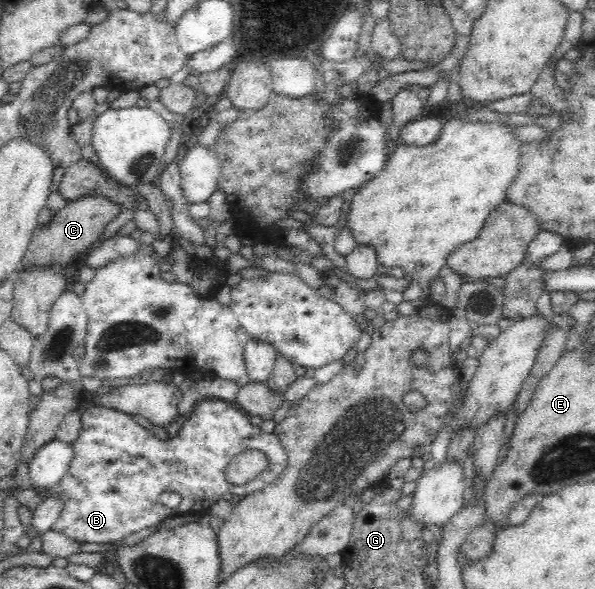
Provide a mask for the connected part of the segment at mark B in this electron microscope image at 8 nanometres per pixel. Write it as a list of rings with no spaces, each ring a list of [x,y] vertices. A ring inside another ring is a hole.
[[[205,399],[199,402],[182,423],[177,435],[165,440],[137,424],[129,414],[97,404],[89,405],[81,413],[81,423],[81,431],[77,439],[71,443],[74,456],[67,473],[53,487],[37,491],[45,498],[55,493],[64,497],[64,506],[52,529],[81,543],[113,544],[135,532],[161,524],[166,518],[175,515],[193,513],[203,516],[207,508],[219,501],[224,493],[232,493],[238,500],[253,491],[263,489],[277,479],[287,467],[288,455],[278,436],[274,432],[265,432],[261,426],[251,424],[249,415],[244,410],[225,400]],[[249,449],[258,449],[267,456],[267,469],[243,485],[229,483],[225,474],[226,467],[235,455]],[[163,491],[174,491],[181,495],[182,500],[177,508],[165,508],[159,502],[159,496]]]

